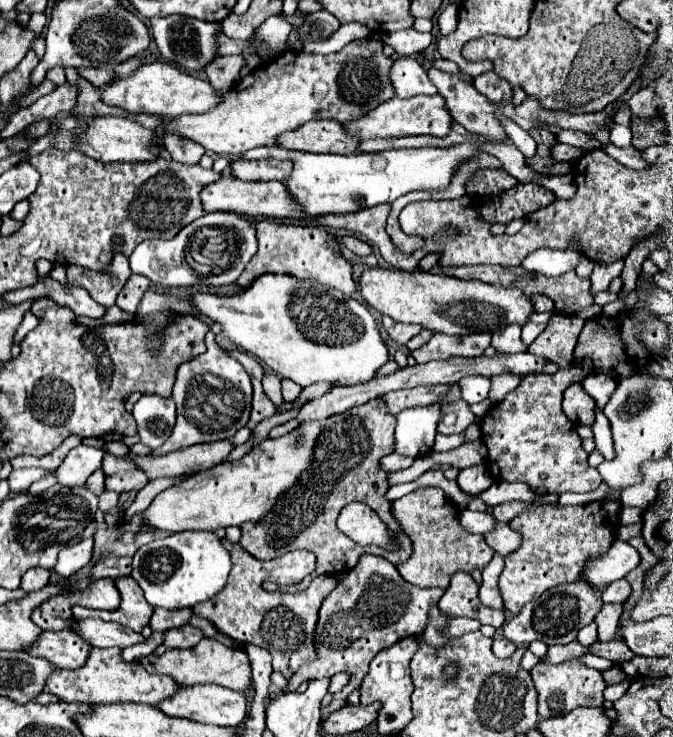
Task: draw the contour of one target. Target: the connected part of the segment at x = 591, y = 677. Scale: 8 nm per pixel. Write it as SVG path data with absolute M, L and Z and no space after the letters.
M570 659L558 665L546 665L546 663L538 663L532 671L532 681L534 687L538 691L538 715L542 719L550 719L550 717L560 717L570 713L576 707L600 707L604 703L604 679L602 673L598 669L592 669L588 665L584 665L580 659Z

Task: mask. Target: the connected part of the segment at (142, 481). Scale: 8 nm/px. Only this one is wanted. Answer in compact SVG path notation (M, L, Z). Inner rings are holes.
M118 473L108 481L108 491L140 491L148 483L146 473Z

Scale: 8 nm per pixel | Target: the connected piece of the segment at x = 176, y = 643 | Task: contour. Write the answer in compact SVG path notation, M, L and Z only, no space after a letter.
M182 625L182 627L174 627L162 633L164 635L164 645L168 649L176 647L176 649L190 649L194 645L198 645L198 641L202 639L202 631L192 627L192 625Z

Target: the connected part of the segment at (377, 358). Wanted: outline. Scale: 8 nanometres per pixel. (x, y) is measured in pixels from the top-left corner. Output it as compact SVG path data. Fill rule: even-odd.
M262 275L248 289L234 297L218 297L210 293L198 293L192 299L194 307L222 325L222 331L242 349L262 359L280 377L292 379L300 387L312 383L332 385L356 385L376 377L378 369L388 361L386 343L378 331L378 325L368 307L356 299L338 297L338 291L312 281L300 281L292 275Z

